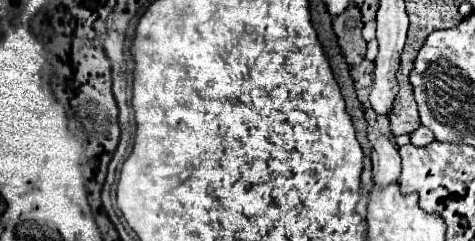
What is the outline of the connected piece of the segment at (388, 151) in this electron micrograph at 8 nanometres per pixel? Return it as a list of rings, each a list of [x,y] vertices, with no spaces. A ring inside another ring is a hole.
[[[381,135],[373,141],[375,151],[375,185],[387,187],[389,183],[395,183],[401,175],[401,159],[397,153],[397,145],[389,141],[389,137]]]

